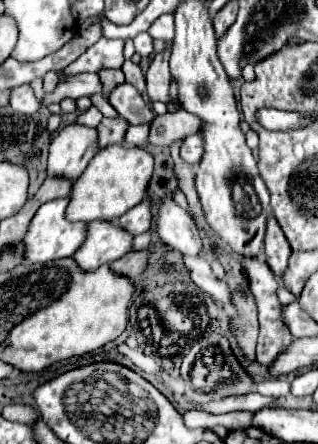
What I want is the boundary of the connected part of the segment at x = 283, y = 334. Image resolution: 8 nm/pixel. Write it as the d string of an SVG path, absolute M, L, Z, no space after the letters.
M243 258L243 268L245 274L249 278L249 286L251 286L251 294L255 296L257 308L259 308L259 342L257 342L257 360L263 366L269 366L269 362L273 362L273 358L277 358L277 354L281 354L281 350L285 350L285 346L289 346L289 342L293 342L293 336L289 334L289 326L285 326L285 322L281 322L281 302L277 298L277 288L279 288L279 280L277 276L269 270L269 266L265 264L265 260L257 260L257 258Z

